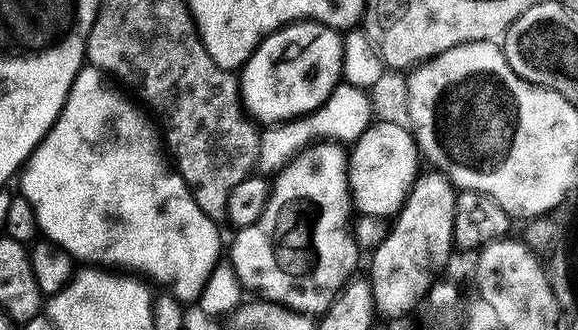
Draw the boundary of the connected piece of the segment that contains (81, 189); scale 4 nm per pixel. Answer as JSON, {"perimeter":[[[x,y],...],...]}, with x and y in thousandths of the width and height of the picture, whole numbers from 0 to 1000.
{"perimeter":[[[159,197],[142,200],[138,221],[133,224],[123,258],[109,330],[99,345],[99,364],[92,373],[92,385],[71,424],[71,436],[57,455],[57,467],[50,473],[40,515],[35,521],[35,588],[42,591],[47,609],[54,609],[54,633],[61,633],[69,709],[83,733],[100,736],[116,770],[126,776],[128,788],[140,794],[142,785],[147,794],[142,800],[180,803],[189,815],[228,815],[232,824],[254,821],[279,858],[299,858],[296,891],[303,903],[315,912],[339,909],[360,852],[369,812],[379,797],[386,773],[382,712],[375,703],[377,679],[370,667],[360,664],[351,639],[344,633],[341,612],[334,606],[334,588],[327,579],[327,564],[320,558],[317,536],[289,479],[280,412],[275,406],[273,388],[261,370],[260,352],[235,309],[230,309],[232,315],[221,312],[201,276],[201,270],[204,273],[201,261],[196,261],[197,267],[187,264],[182,248],[185,248],[183,230],[170,215],[166,203]]]}

